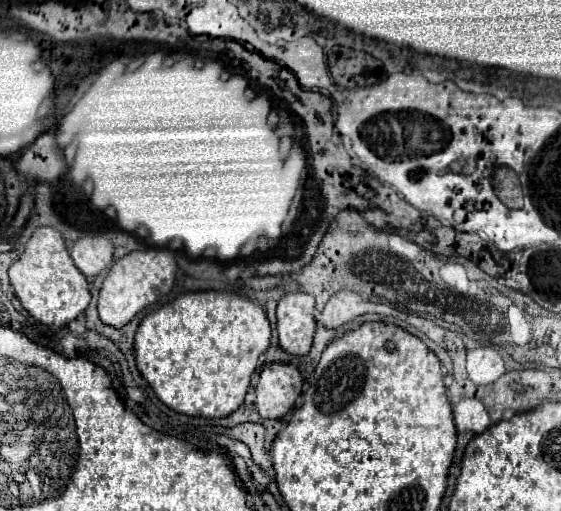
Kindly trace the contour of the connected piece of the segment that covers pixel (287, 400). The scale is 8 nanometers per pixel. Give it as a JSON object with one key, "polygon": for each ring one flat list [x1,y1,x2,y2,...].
{"polygon":[[268,363,256,385,256,409,266,419,288,413,302,391,302,375,294,365]]}

